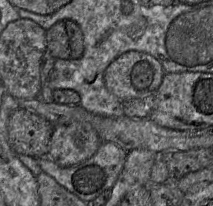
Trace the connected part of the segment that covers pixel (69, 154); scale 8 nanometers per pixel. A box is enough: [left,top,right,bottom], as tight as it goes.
[48,124,102,167]

